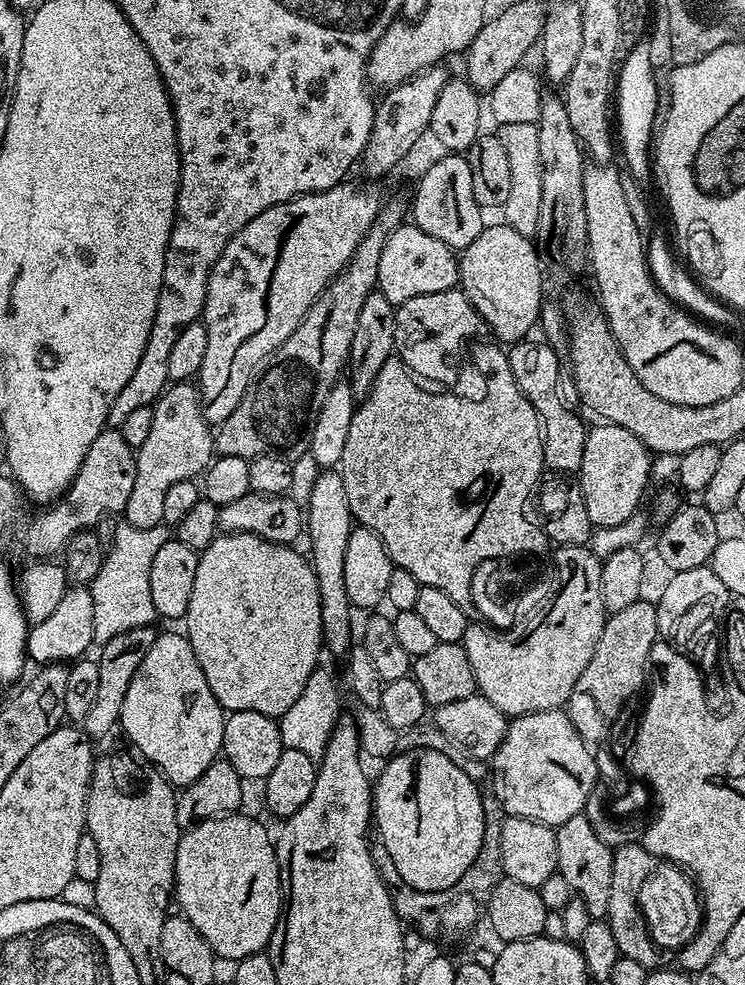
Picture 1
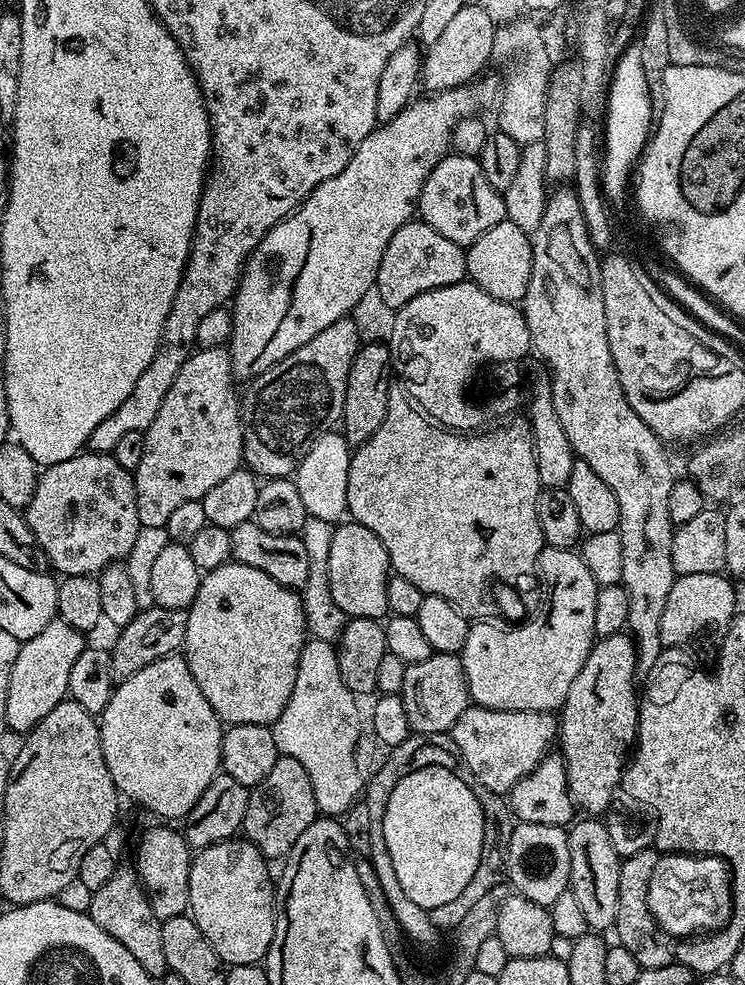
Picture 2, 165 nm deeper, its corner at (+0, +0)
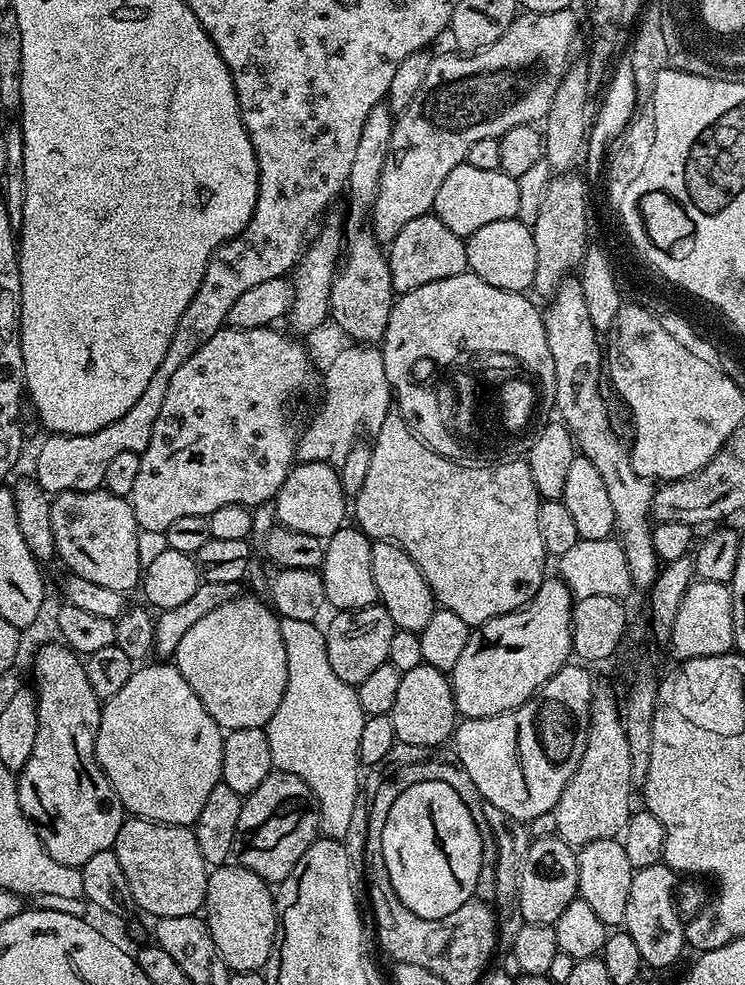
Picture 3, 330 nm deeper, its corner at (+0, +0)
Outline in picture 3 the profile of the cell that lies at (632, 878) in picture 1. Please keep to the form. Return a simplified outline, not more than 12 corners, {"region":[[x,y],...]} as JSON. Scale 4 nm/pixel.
{"region":[[632,873],[623,931],[651,968],[683,952],[677,873]]}

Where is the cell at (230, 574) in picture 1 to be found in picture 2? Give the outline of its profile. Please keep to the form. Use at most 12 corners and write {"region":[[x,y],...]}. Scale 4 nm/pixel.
{"region":[[254,566],[201,575],[182,655],[225,725],[286,710],[301,593]]}

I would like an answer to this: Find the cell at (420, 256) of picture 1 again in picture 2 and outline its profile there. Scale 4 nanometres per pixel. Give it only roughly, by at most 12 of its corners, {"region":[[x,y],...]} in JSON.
{"region":[[423,222],[401,226],[375,285],[398,310],[461,283],[466,252]]}

